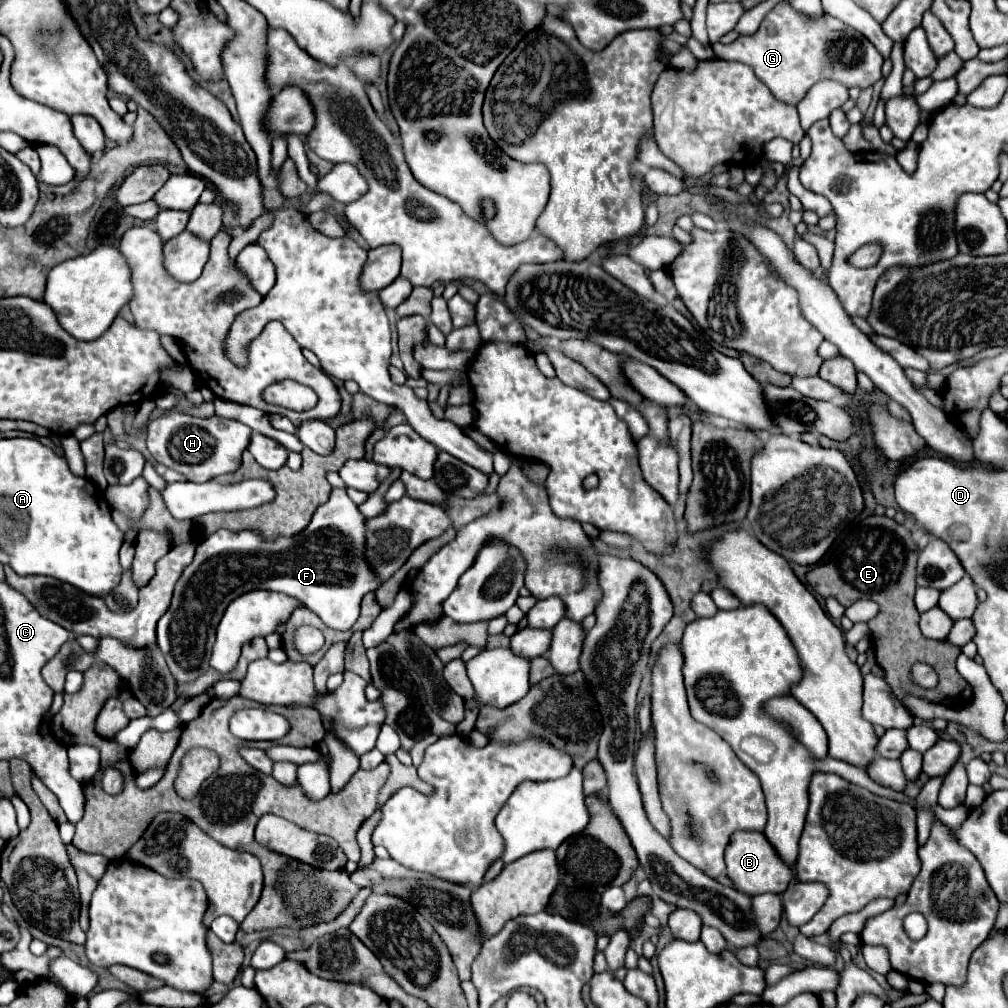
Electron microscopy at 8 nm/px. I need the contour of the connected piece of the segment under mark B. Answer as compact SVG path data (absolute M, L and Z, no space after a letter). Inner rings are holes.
M738 830L736 834L732 834L730 844L726 848L726 874L738 890L750 896L764 894L764 892L782 894L794 876L792 866L788 866L778 856L778 852L768 842L768 838L762 832L754 832L754 830Z

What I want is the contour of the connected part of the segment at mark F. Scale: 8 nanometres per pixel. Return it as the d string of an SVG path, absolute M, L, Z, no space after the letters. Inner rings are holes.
M334 488L328 501L318 506L312 522L304 532L292 538L278 538L274 542L264 542L260 534L254 530L242 530L242 532L230 532L230 530L218 530L204 542L196 546L194 562L182 572L172 604L168 612L158 622L158 644L166 656L168 668L178 684L190 684L198 676L202 676L208 670L208 660L214 646L216 626L226 610L226 606L256 588L282 592L288 596L298 598L304 602L312 612L316 612L322 622L330 628L338 630L350 630L354 622L360 616L360 600L364 594L374 592L382 586L382 578L376 578L376 572L372 566L368 566L368 560L364 558L364 514L358 510L358 506L350 500L346 490Z

